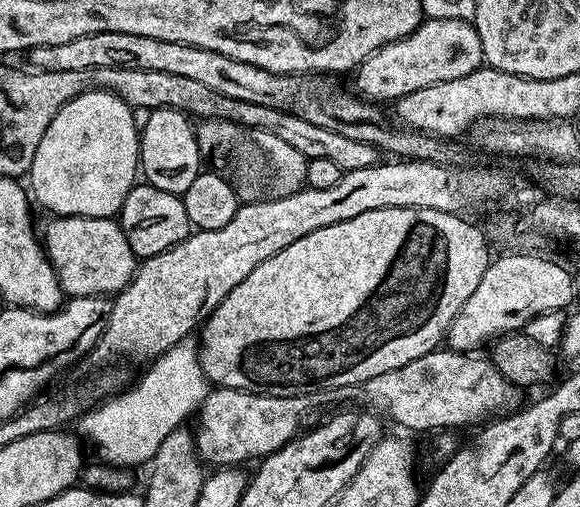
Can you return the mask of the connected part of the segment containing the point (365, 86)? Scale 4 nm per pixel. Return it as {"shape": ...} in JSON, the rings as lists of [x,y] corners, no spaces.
{"shape":[[[426,18],[408,36],[392,44],[384,44],[384,48],[372,52],[372,56],[357,67],[353,77],[358,85],[357,93],[363,99],[376,104],[378,101],[390,104],[408,96],[408,92],[416,92],[416,88],[460,80],[460,76],[468,76],[483,69],[483,66],[482,45],[473,21],[465,18]]]}

